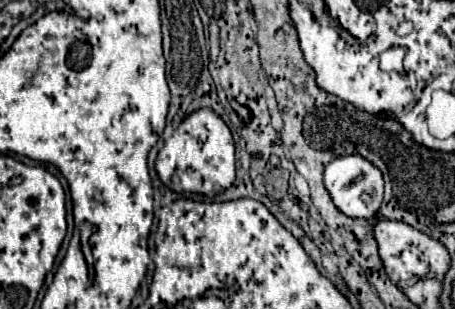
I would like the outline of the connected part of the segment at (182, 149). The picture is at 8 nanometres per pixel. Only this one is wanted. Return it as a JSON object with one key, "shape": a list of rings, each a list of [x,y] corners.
{"shape":[[[209,108],[193,112],[177,128],[177,132],[171,136],[171,140],[167,140],[165,146],[159,150],[155,168],[157,168],[157,174],[159,174],[161,182],[173,192],[179,192],[179,194],[203,194],[205,198],[213,198],[213,196],[221,194],[223,190],[227,190],[235,182],[235,144],[233,144],[233,136],[231,136],[227,124]]]}

